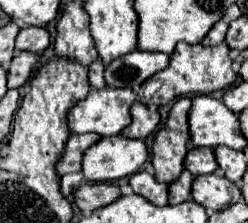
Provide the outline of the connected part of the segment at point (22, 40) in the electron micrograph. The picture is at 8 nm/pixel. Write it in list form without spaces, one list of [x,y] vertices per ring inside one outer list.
[[[26,26],[20,30],[16,36],[16,50],[26,50],[26,52],[44,52],[50,44],[50,34],[46,28],[32,28]]]

